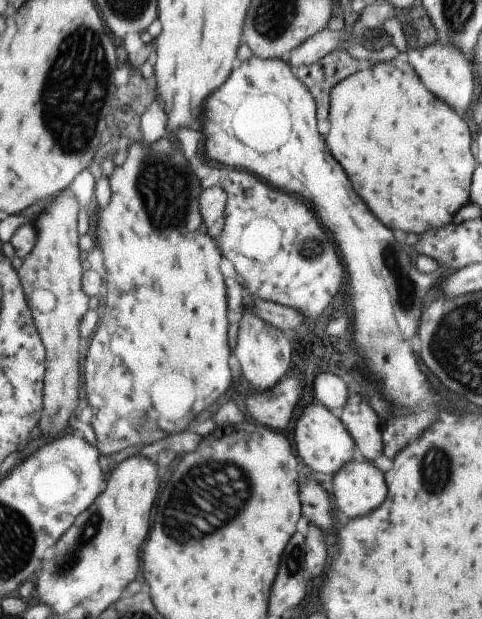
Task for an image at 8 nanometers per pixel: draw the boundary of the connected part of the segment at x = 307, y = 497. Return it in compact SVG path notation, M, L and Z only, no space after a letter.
M310 476L306 477L304 484L299 484L301 514L322 532L330 530L332 526L332 510L330 508L330 494L328 494Z

